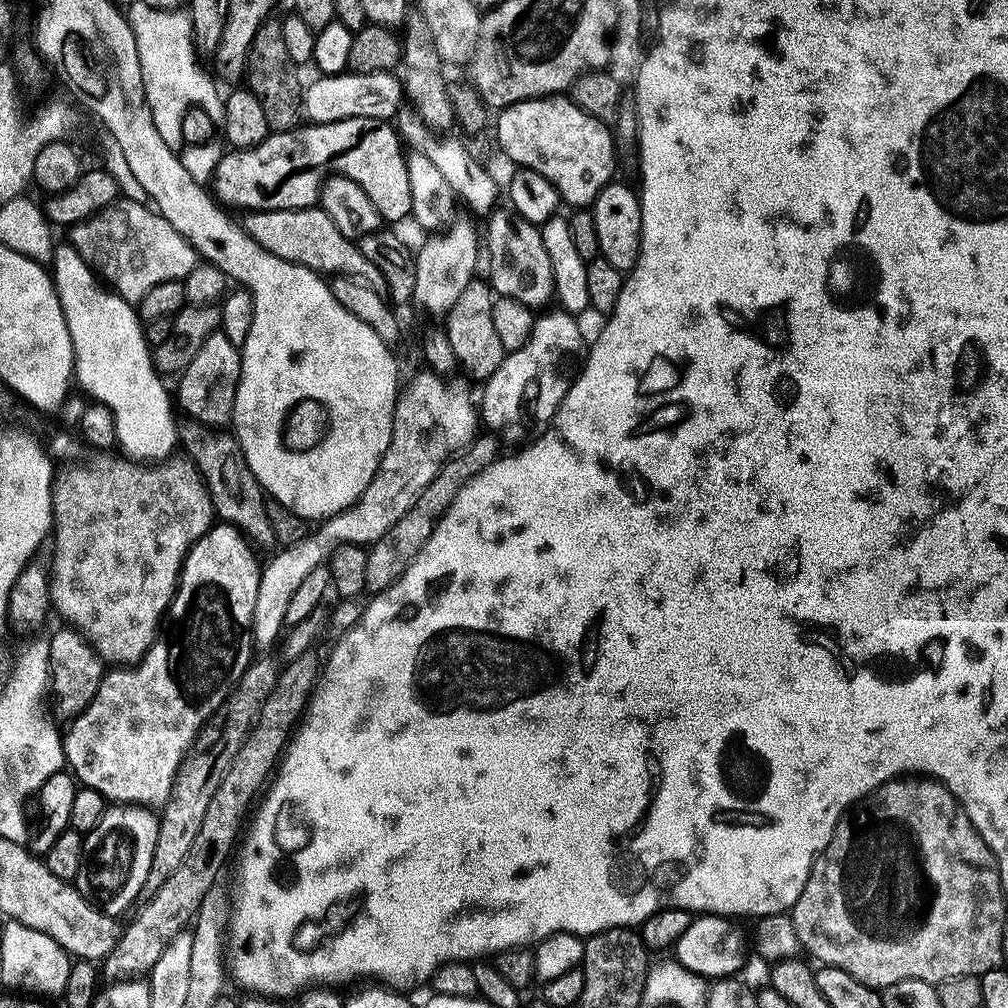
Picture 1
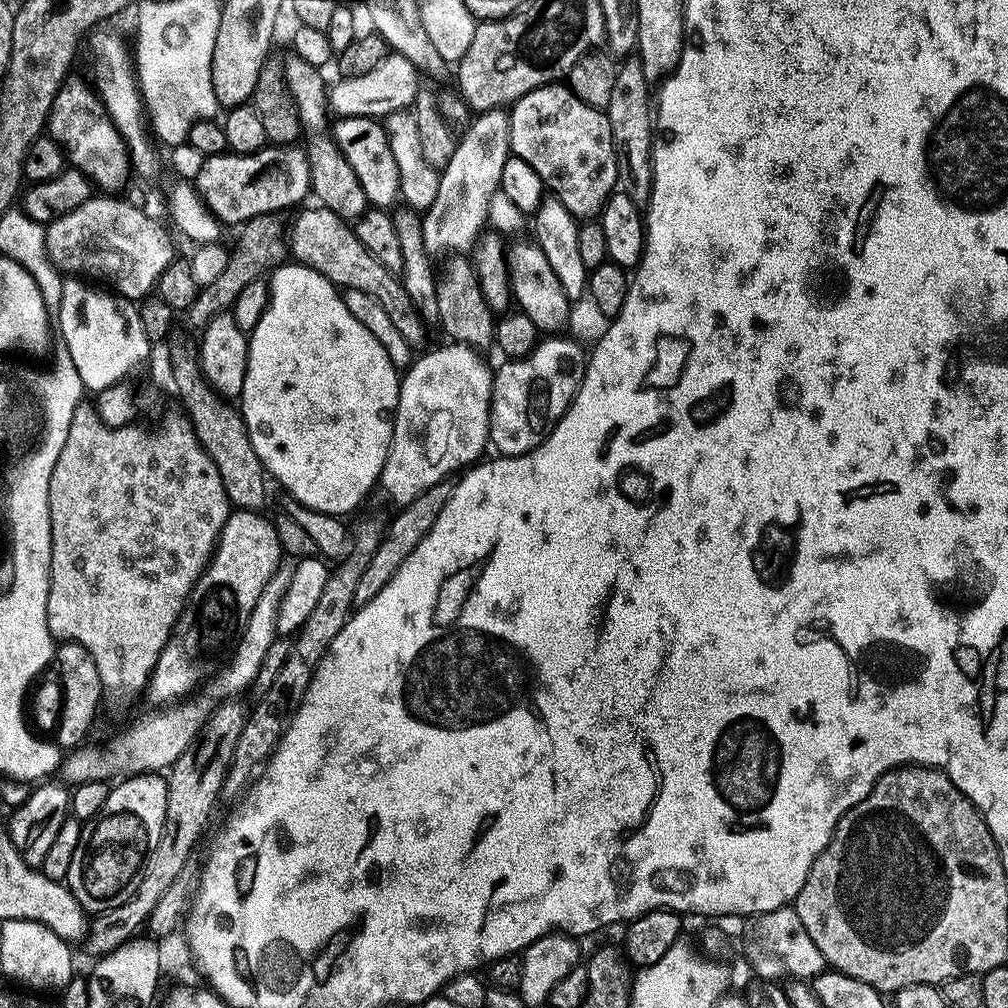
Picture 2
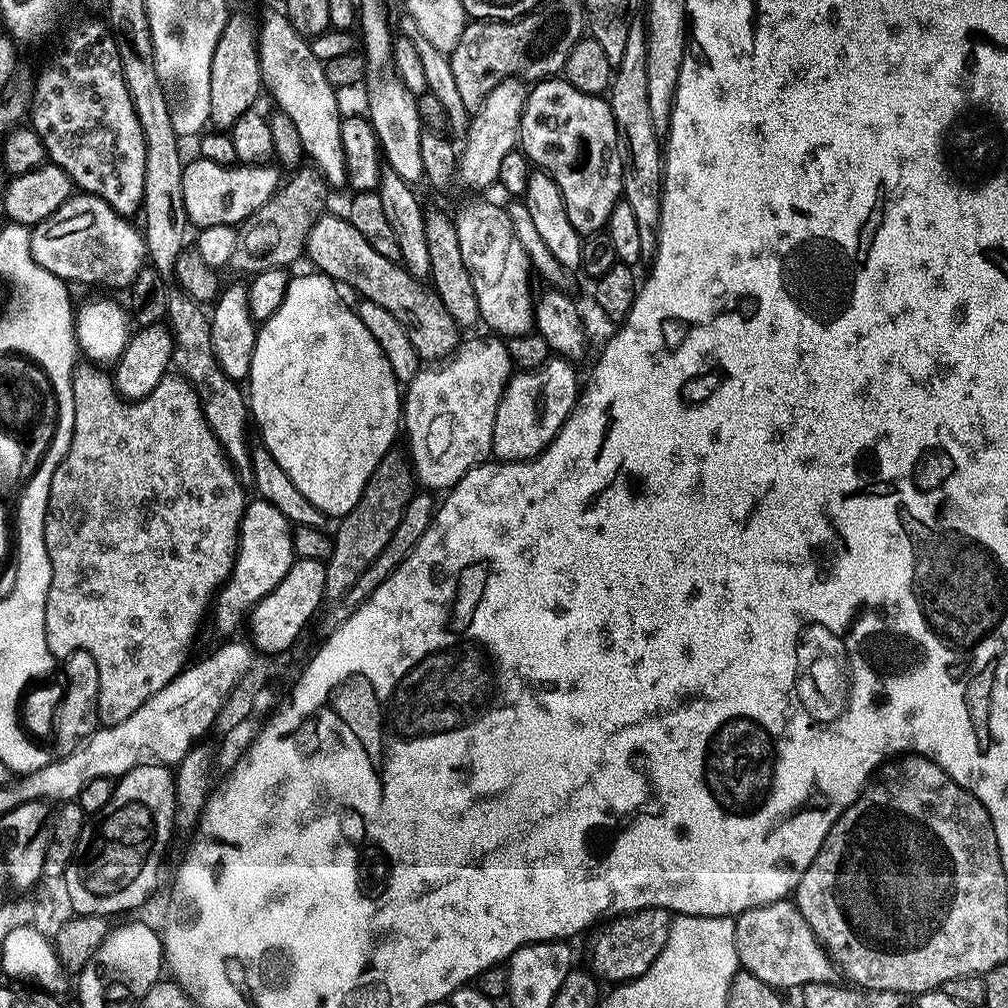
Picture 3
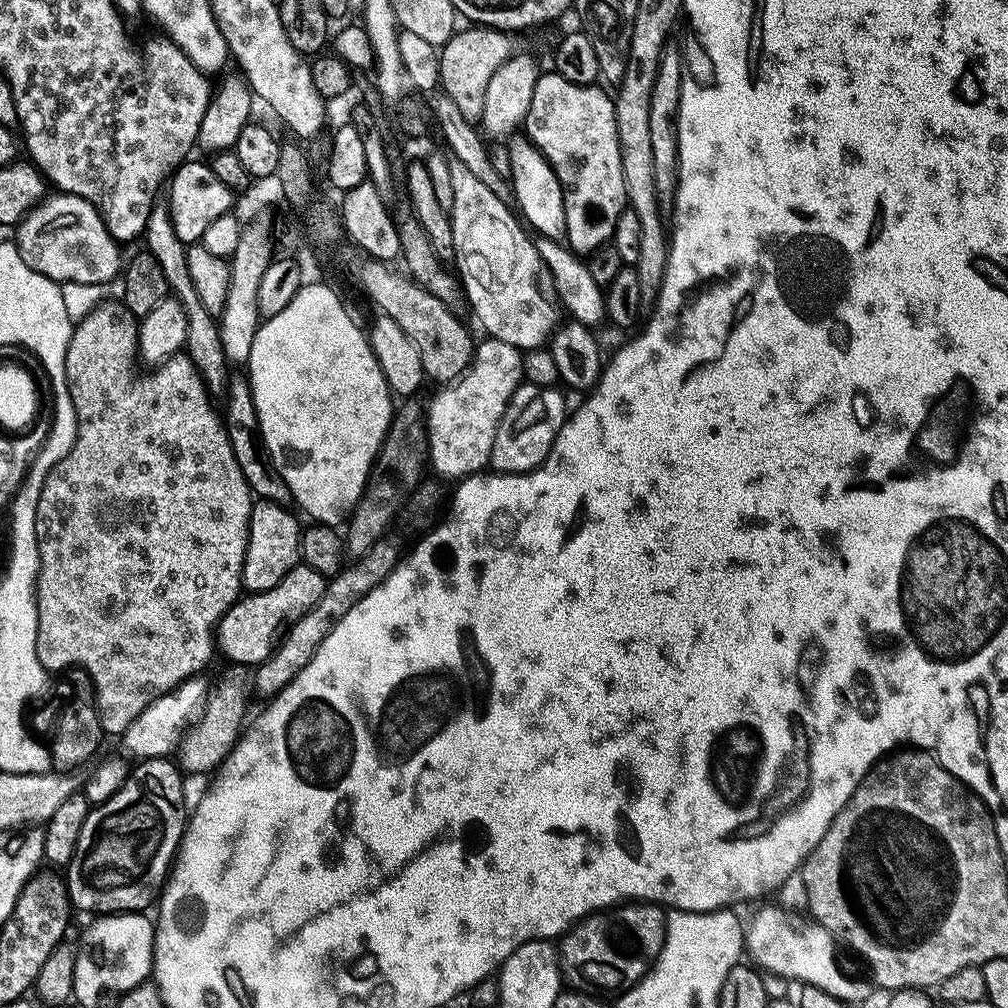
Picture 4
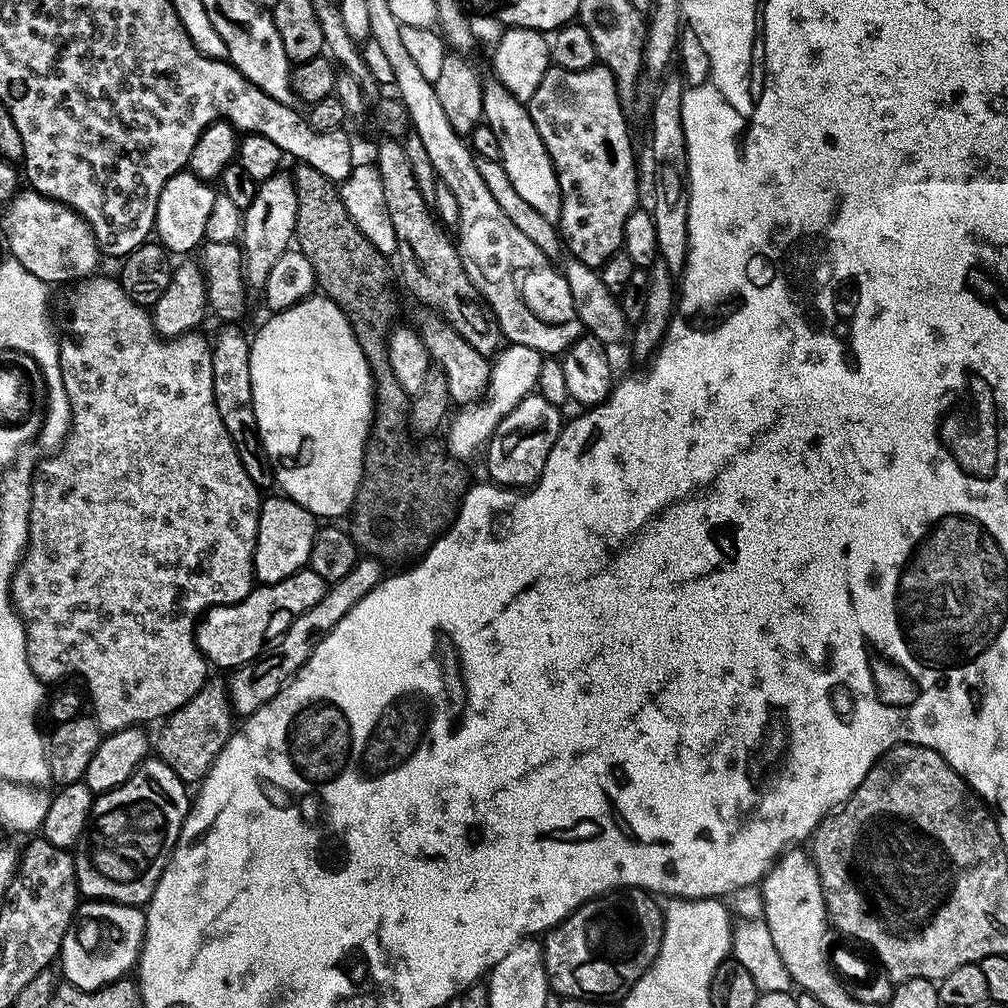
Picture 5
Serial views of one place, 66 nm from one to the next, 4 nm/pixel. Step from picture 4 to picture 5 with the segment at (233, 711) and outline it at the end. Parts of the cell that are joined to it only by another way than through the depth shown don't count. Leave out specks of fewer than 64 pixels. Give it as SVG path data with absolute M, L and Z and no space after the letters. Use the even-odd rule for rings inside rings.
M213 677L190 703L165 721L158 738L157 757L170 766L184 784L196 786L203 783L232 733L236 730L235 715L228 697L227 681Z

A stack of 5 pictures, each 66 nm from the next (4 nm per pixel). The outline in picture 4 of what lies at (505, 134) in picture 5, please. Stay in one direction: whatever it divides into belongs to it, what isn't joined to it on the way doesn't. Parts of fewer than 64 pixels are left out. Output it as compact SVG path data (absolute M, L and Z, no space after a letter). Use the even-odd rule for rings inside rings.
M527 138L513 139L507 145L507 149L510 154L512 196L514 197L514 204L516 200L517 205L515 204L515 207L522 217L523 223L537 237L544 237L559 242L567 241L566 198L562 190L562 182L558 182L558 174L554 174L550 162Z

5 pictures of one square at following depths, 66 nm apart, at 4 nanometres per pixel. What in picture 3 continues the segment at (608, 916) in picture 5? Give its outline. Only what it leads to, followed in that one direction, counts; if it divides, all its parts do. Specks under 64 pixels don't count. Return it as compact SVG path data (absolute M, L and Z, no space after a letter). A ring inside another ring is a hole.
M647 908L644 912L633 912L613 919L592 948L592 976L600 982L609 980L612 986L641 980L666 950L673 919L673 913L661 908Z

